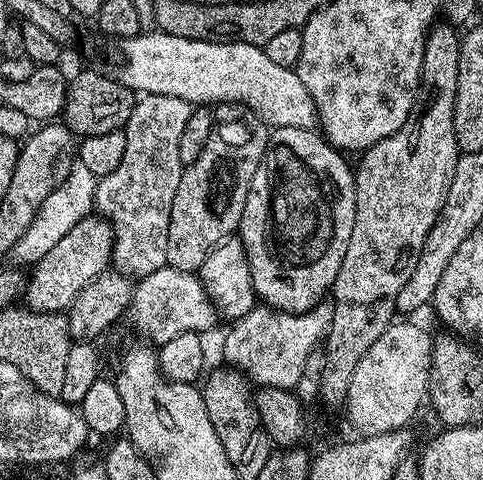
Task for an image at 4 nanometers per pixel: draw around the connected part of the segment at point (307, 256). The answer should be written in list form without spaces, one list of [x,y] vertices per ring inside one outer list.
[[[278,127],[269,134],[264,156],[258,165],[258,173],[254,173],[254,181],[250,181],[250,189],[246,193],[246,205],[242,209],[238,228],[238,238],[242,241],[246,249],[246,257],[250,261],[250,277],[254,281],[257,300],[263,306],[273,307],[276,311],[286,313],[309,311],[331,292],[334,277],[338,277],[338,268],[342,266],[342,257],[346,257],[346,245],[350,245],[350,233],[354,233],[356,176],[353,168],[348,168],[347,161],[343,159],[345,156],[323,134],[320,136],[315,135],[316,133],[315,130],[306,127]]]

